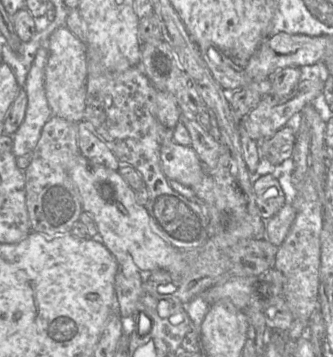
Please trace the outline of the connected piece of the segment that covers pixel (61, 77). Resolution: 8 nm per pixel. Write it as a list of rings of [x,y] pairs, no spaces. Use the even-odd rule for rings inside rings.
[[[66,26],[56,29],[48,41],[48,61],[45,67],[45,93],[53,116],[78,123],[84,119],[86,82],[88,76],[86,44]]]

